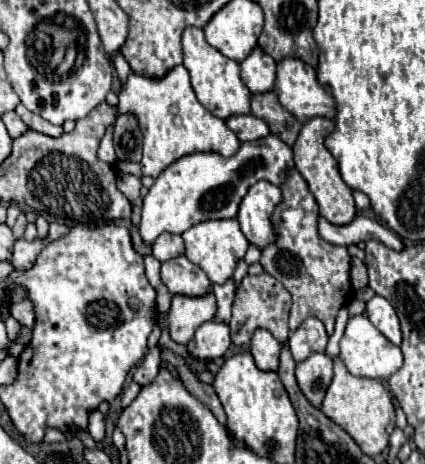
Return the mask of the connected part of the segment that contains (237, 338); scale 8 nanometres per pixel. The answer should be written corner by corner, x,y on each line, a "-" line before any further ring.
268,273
246,275
236,291
236,297
234,297
232,319
230,319
232,343
236,343
236,345
250,343
250,337
258,327
268,329
280,343
284,343
288,339
290,305
292,305
292,295
288,293
288,289
284,289
284,285
280,285
280,281
276,281
276,277
272,277

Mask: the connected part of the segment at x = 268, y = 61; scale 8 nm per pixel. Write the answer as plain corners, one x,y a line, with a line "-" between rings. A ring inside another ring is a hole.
256,45
250,55
240,61
242,67
242,81
252,93
264,93
268,89
274,89
276,79
276,61

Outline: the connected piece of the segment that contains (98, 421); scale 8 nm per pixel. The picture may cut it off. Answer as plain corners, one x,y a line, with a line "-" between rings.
98,409
90,411
88,431
90,431
90,435
92,435
96,441
102,441
102,439
104,439
104,415
102,415
102,411
98,411

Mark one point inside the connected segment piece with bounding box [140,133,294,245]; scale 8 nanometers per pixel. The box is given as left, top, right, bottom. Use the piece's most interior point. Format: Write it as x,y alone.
200,186

